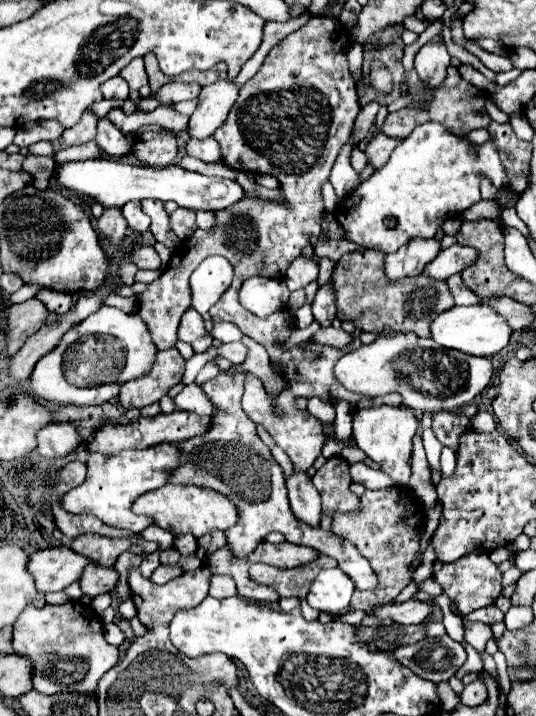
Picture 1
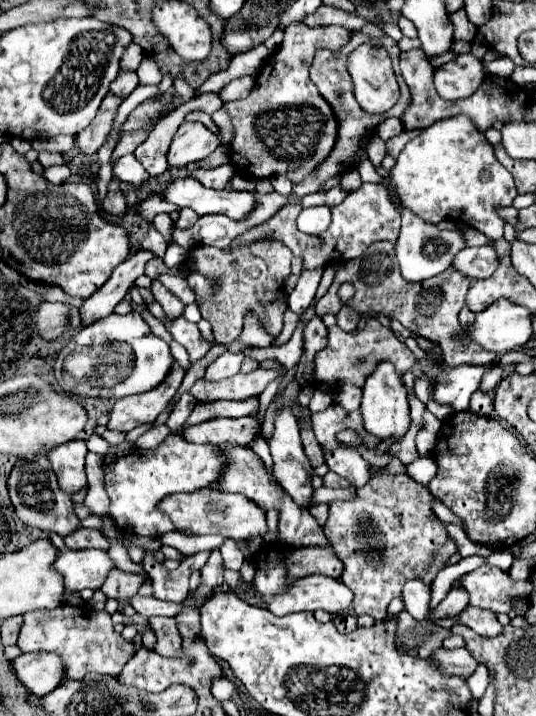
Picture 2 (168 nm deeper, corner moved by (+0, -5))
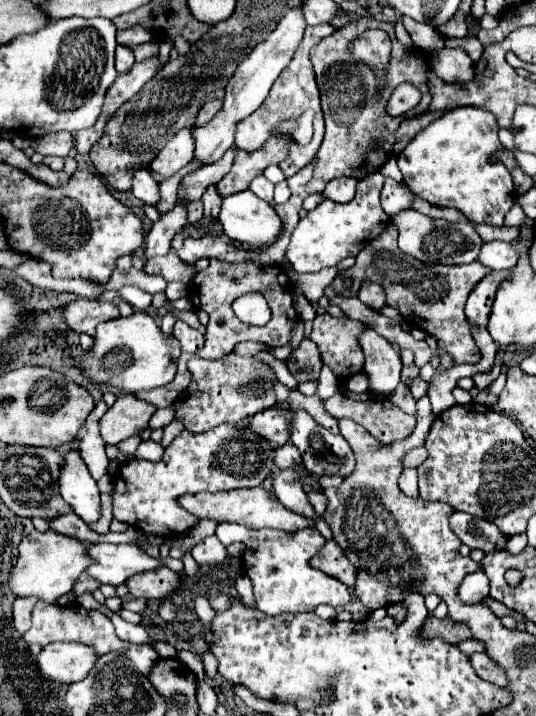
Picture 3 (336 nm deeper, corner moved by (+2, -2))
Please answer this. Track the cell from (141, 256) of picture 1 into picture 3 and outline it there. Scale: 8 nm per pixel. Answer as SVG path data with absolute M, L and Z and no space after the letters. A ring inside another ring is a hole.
M169 252L167 256L159 256L159 258L149 258L145 262L145 268L143 268L147 274L159 274L163 276L167 282L171 280L181 280L181 282L191 282L193 276L195 276L195 266L189 266L185 262L181 262L177 258L175 252Z

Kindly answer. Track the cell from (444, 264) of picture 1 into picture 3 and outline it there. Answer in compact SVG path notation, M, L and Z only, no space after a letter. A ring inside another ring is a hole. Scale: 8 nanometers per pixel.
M501 240L485 242L479 252L479 262L491 270L509 270L517 264L519 252L509 244Z

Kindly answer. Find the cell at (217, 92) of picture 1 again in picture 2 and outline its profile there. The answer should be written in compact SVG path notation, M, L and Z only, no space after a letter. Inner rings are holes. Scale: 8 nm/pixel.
M197 121L193 125L181 125L169 147L169 155L167 155L169 165L179 167L205 159L209 153L215 151L217 145L219 139L203 123Z

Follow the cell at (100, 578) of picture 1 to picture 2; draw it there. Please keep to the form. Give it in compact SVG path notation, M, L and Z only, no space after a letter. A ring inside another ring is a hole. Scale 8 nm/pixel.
M113 569L109 577L105 579L105 585L101 585L101 591L105 597L117 599L117 601L127 601L131 595L137 593L139 585L147 579L147 575L131 575L131 573L121 573L119 569Z

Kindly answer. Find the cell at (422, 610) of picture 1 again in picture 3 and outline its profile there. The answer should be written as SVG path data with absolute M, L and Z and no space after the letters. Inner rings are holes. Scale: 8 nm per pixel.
M481 570L473 572L473 574L467 574L461 588L459 588L459 598L465 604L477 604L477 602L483 602L487 596L489 596L487 574L483 574Z

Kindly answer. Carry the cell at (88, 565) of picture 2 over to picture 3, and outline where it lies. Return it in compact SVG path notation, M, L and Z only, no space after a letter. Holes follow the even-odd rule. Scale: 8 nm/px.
M93 544L89 546L89 556L95 560L93 566L87 568L87 574L99 580L101 584L125 584L131 576L147 572L147 570L157 570L163 568L165 562L163 558L153 558L145 550L141 550L137 544Z

